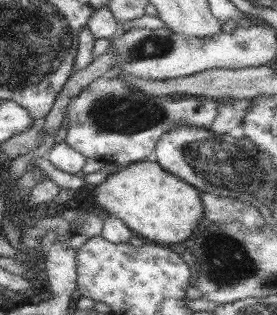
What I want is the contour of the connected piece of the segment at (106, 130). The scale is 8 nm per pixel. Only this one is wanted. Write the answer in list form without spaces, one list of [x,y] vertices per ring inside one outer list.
[[[111,75],[98,78],[79,96],[74,96],[67,104],[66,117],[68,129],[67,145],[89,158],[104,158],[106,162],[125,167],[131,163],[156,160],[156,146],[159,139],[170,130],[179,127],[197,127],[208,129],[217,117],[217,109],[222,102],[199,96],[170,98],[169,96],[151,96],[130,88],[121,76],[113,79]]]

